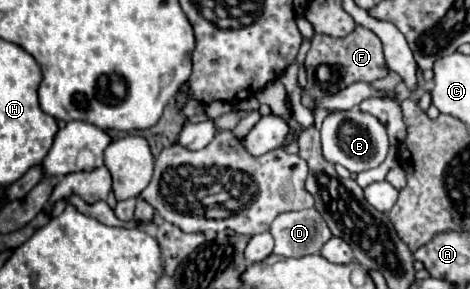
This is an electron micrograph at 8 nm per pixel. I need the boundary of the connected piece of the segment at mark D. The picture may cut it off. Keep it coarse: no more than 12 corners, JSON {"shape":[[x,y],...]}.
{"shape":[[316,208],[280,214],[274,254],[318,254],[332,238]]}

